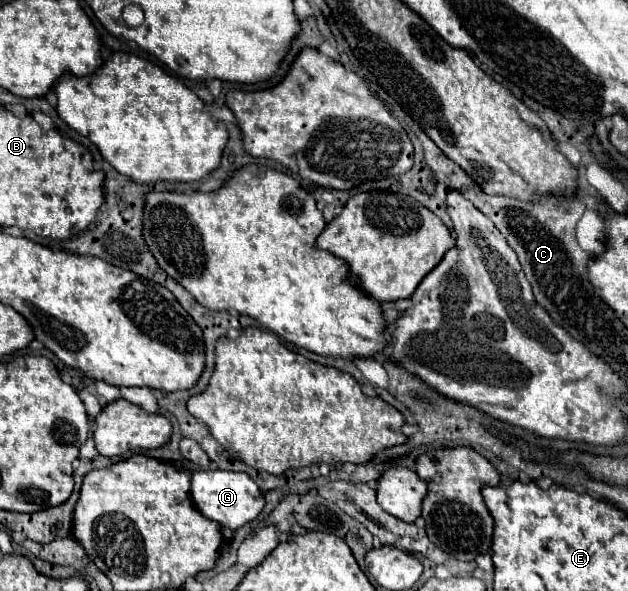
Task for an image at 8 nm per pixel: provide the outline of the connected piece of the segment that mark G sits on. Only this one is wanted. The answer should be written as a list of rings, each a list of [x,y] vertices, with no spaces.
[[[197,470],[191,474],[191,498],[197,510],[205,514],[209,520],[219,522],[225,528],[241,528],[259,516],[265,506],[263,494],[253,482],[253,478],[245,472],[225,472],[225,470]]]

